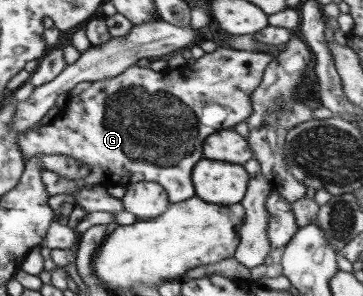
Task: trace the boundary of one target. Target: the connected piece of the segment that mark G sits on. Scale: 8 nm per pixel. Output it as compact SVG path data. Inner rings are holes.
M220 46L215 52L206 53L195 64L184 64L178 68L166 68L154 72L151 68L130 66L122 75L94 82L79 82L68 93L68 101L60 108L54 120L34 131L18 136L18 147L22 149L24 161L38 155L62 154L86 163L90 173L86 178L68 180L54 171L40 172L48 196L74 194L80 187L90 185L127 186L140 181L161 184L168 192L169 202L182 202L194 196L190 172L202 158L202 144L216 130L234 129L232 126L246 121L252 115L250 94L258 88L265 69L277 58L276 53L256 53L228 50Z

